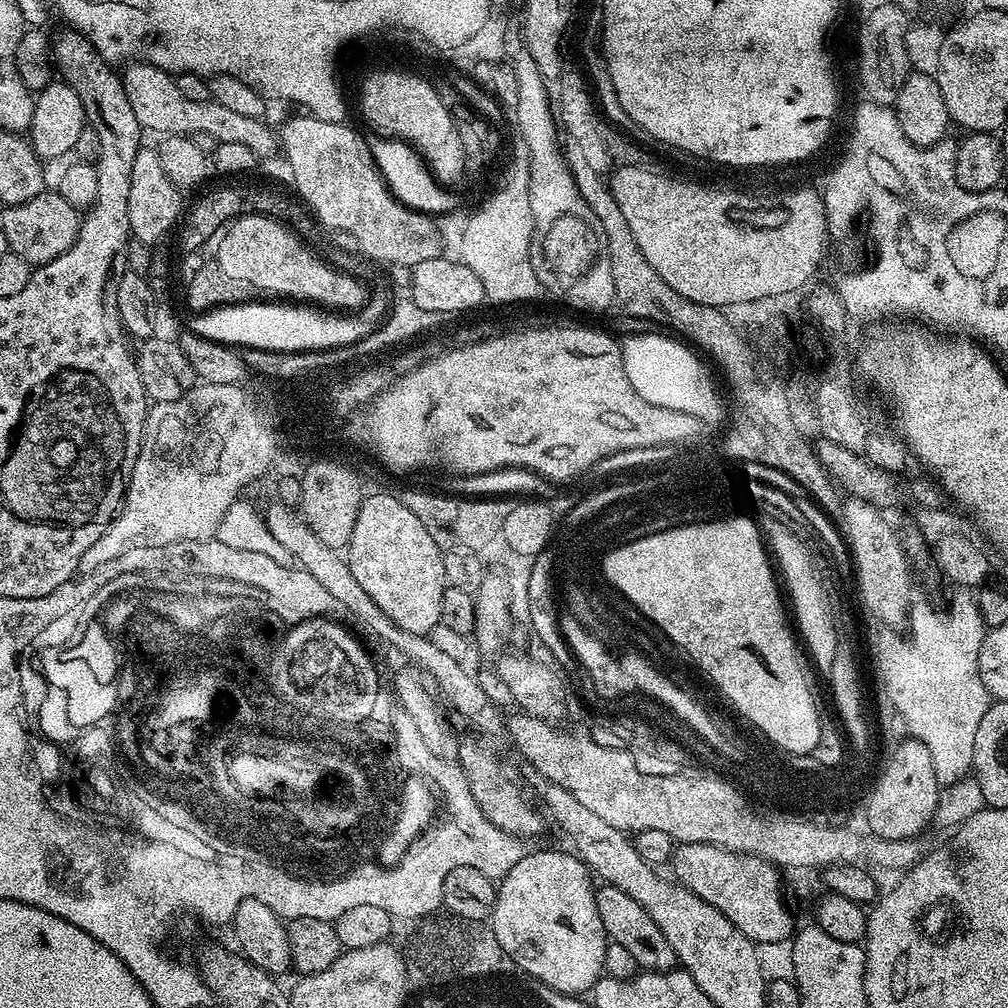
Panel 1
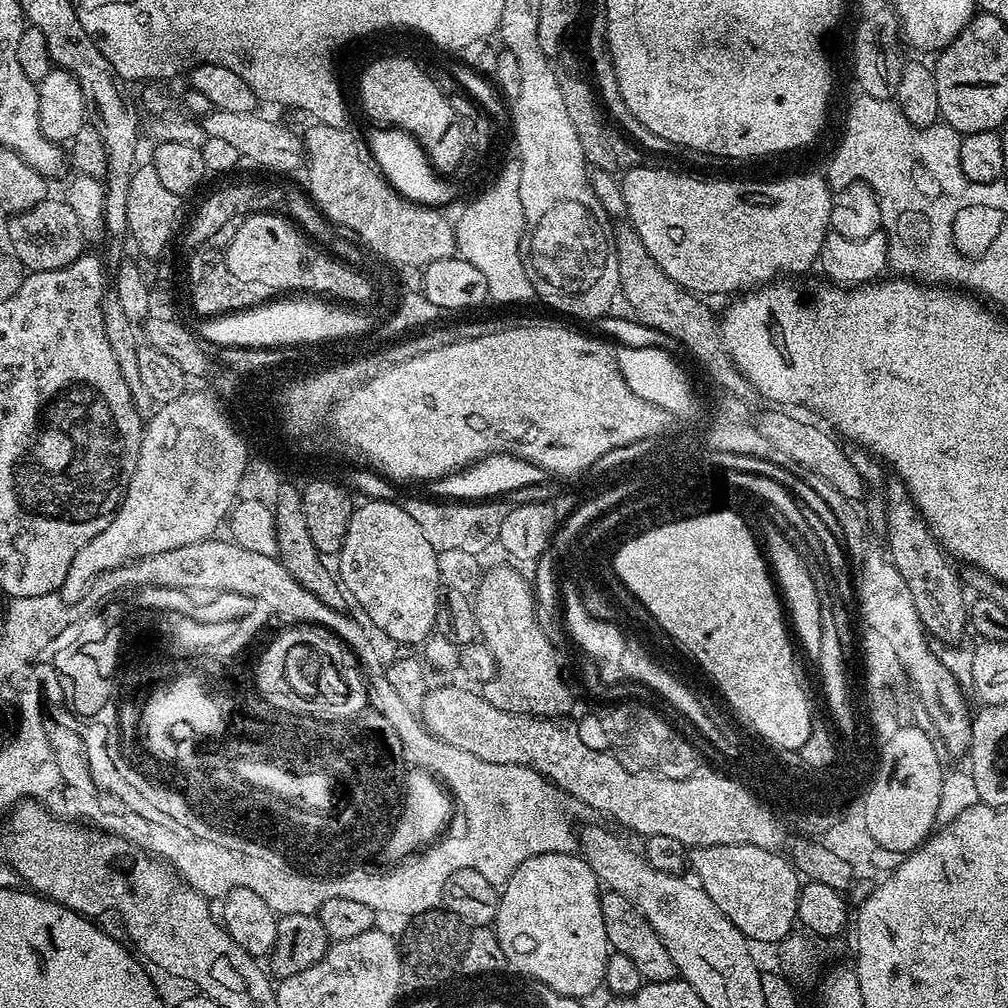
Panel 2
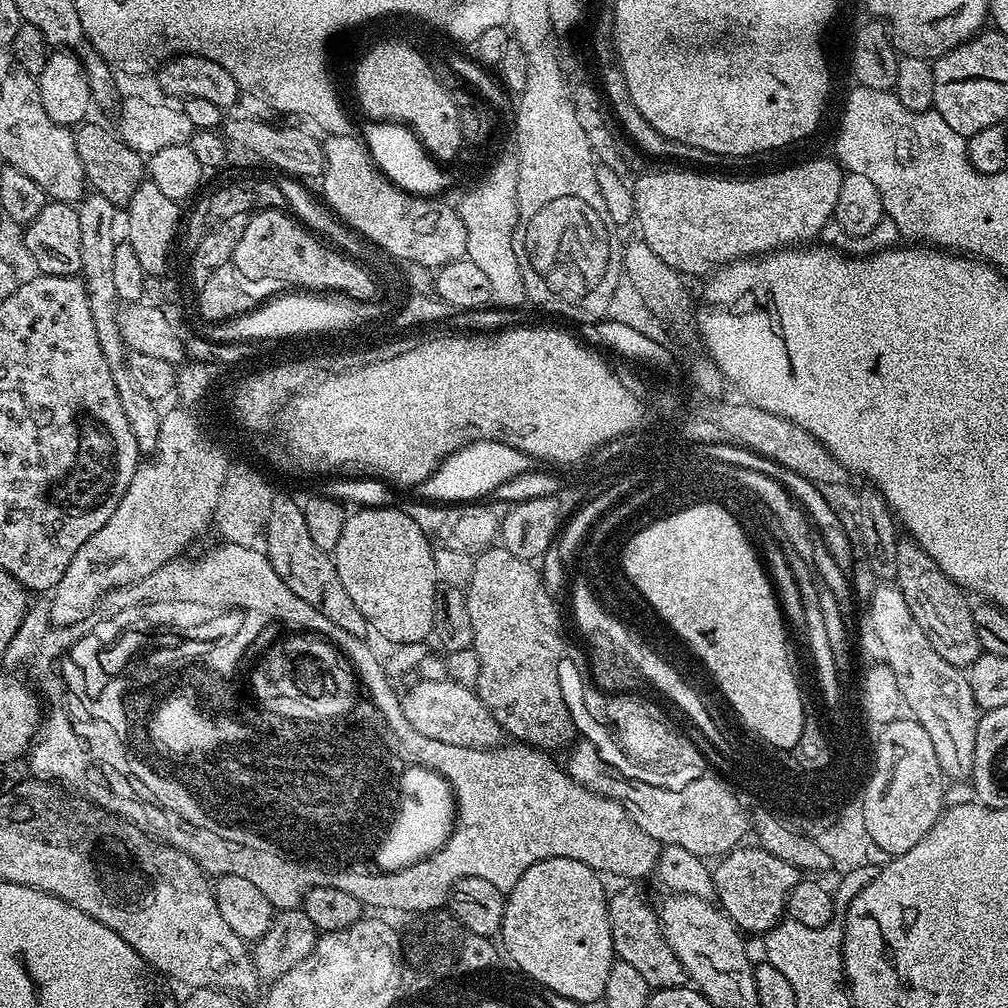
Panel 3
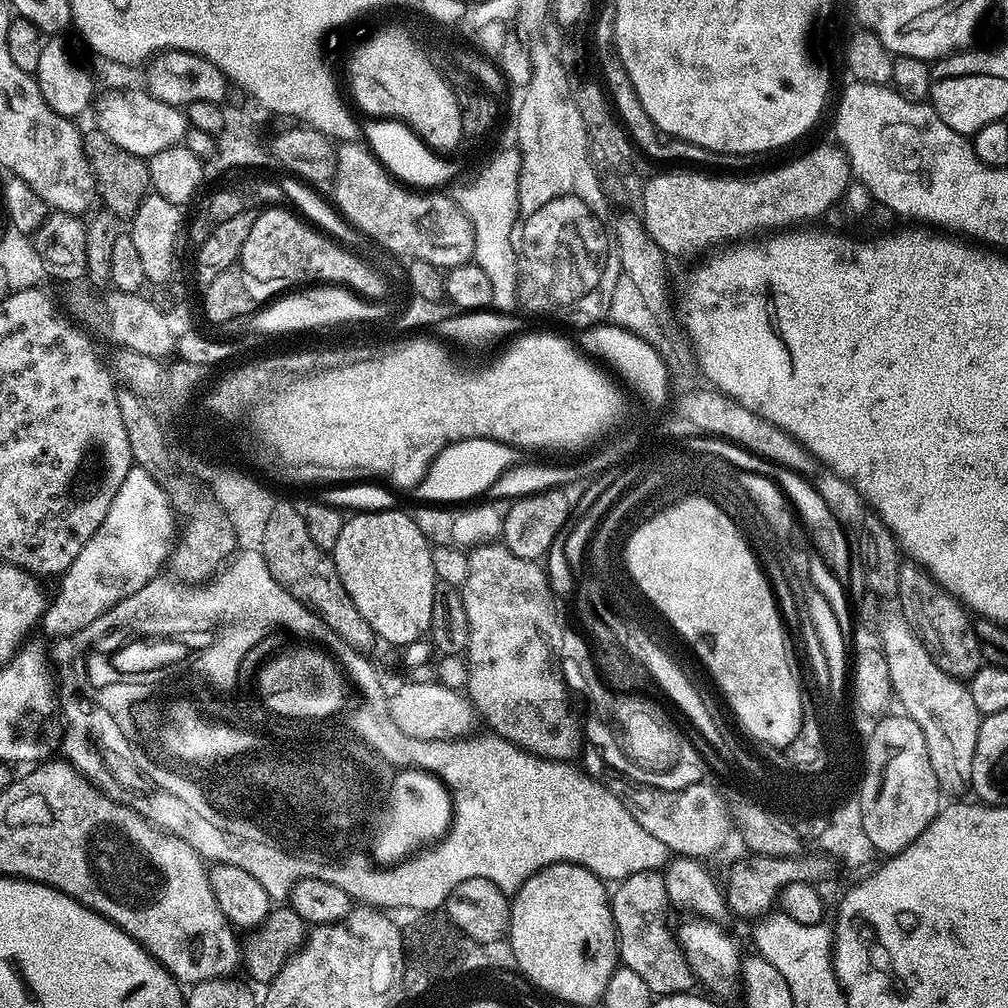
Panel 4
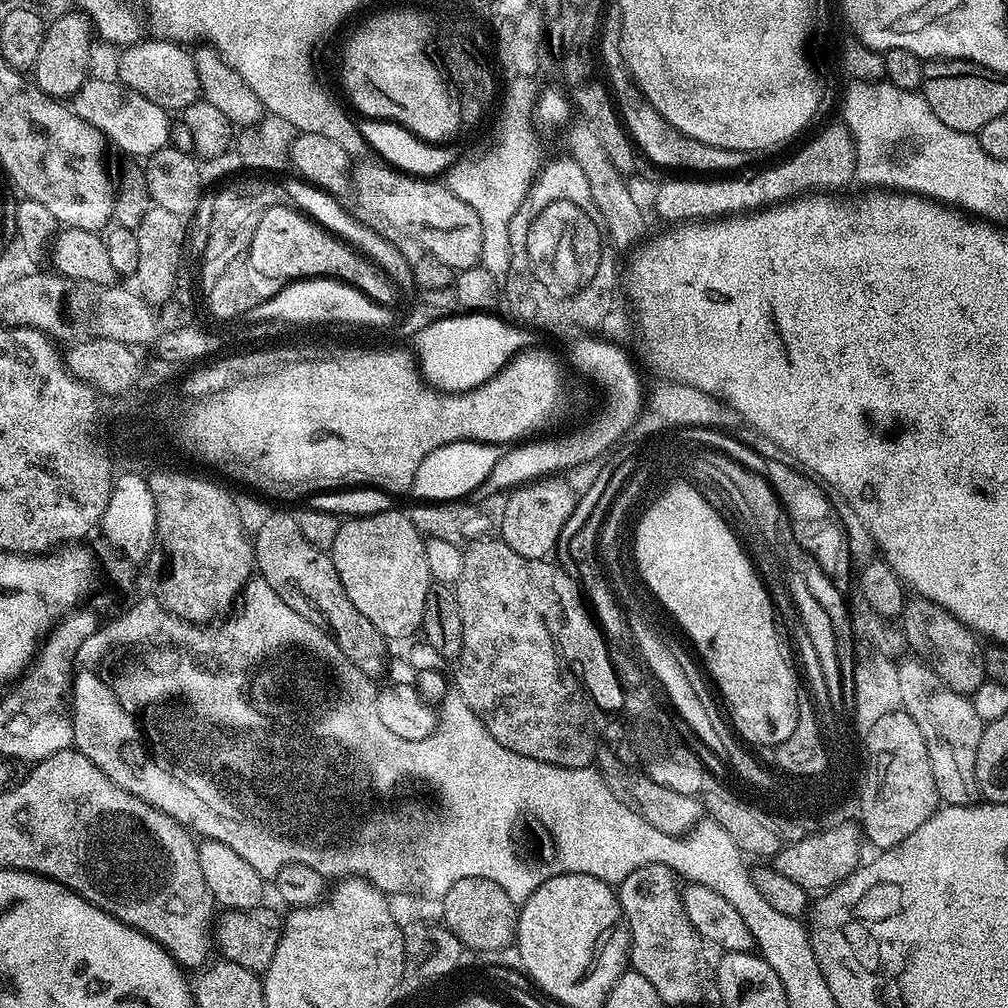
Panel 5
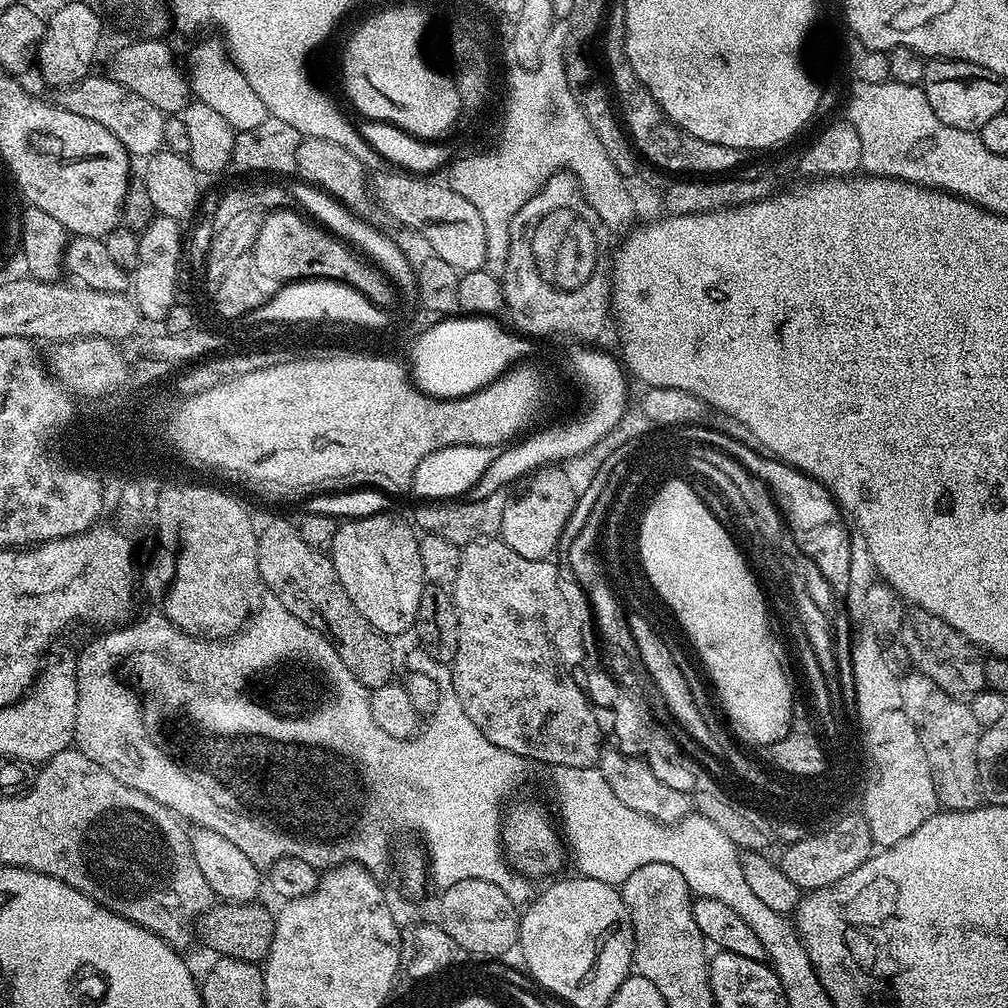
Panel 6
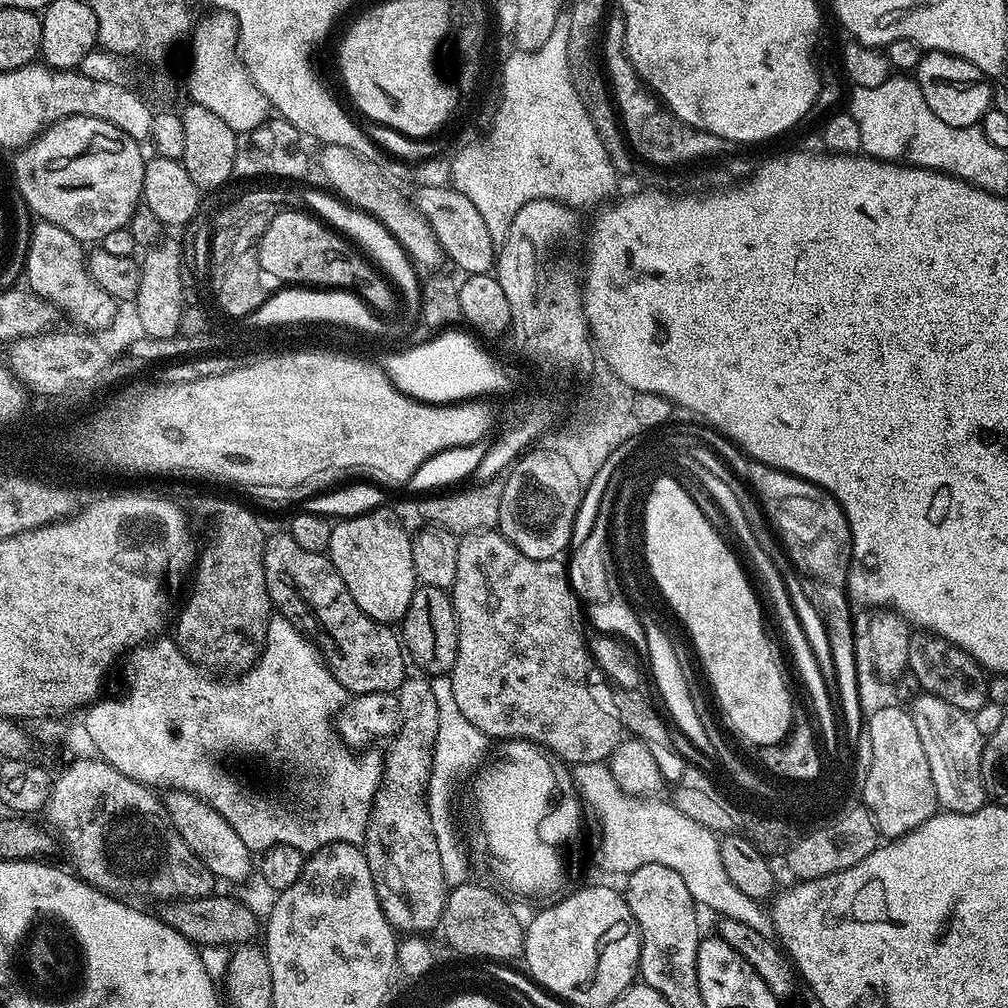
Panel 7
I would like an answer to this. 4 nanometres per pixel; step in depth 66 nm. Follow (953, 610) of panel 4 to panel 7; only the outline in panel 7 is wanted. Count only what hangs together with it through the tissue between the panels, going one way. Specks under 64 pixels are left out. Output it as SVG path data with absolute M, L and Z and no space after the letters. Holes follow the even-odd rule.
M912 632L907 669L914 672L921 689L927 695L942 698L942 702L950 702L950 706L958 706L958 710L973 713L988 703L989 677L986 669L969 652L935 632Z

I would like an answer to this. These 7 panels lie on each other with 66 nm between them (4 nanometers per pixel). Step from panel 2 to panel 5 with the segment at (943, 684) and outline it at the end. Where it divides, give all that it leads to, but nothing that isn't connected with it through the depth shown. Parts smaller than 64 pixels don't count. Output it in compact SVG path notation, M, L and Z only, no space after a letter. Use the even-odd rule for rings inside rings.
M919 658L904 664L898 690L899 707L918 722L918 730L922 730L922 738L926 738L930 770L934 770L934 786L941 801L961 808L976 804L981 799L976 781L978 742L982 742L986 724L978 718L971 699L965 693L950 690L950 686L946 686L946 682Z

